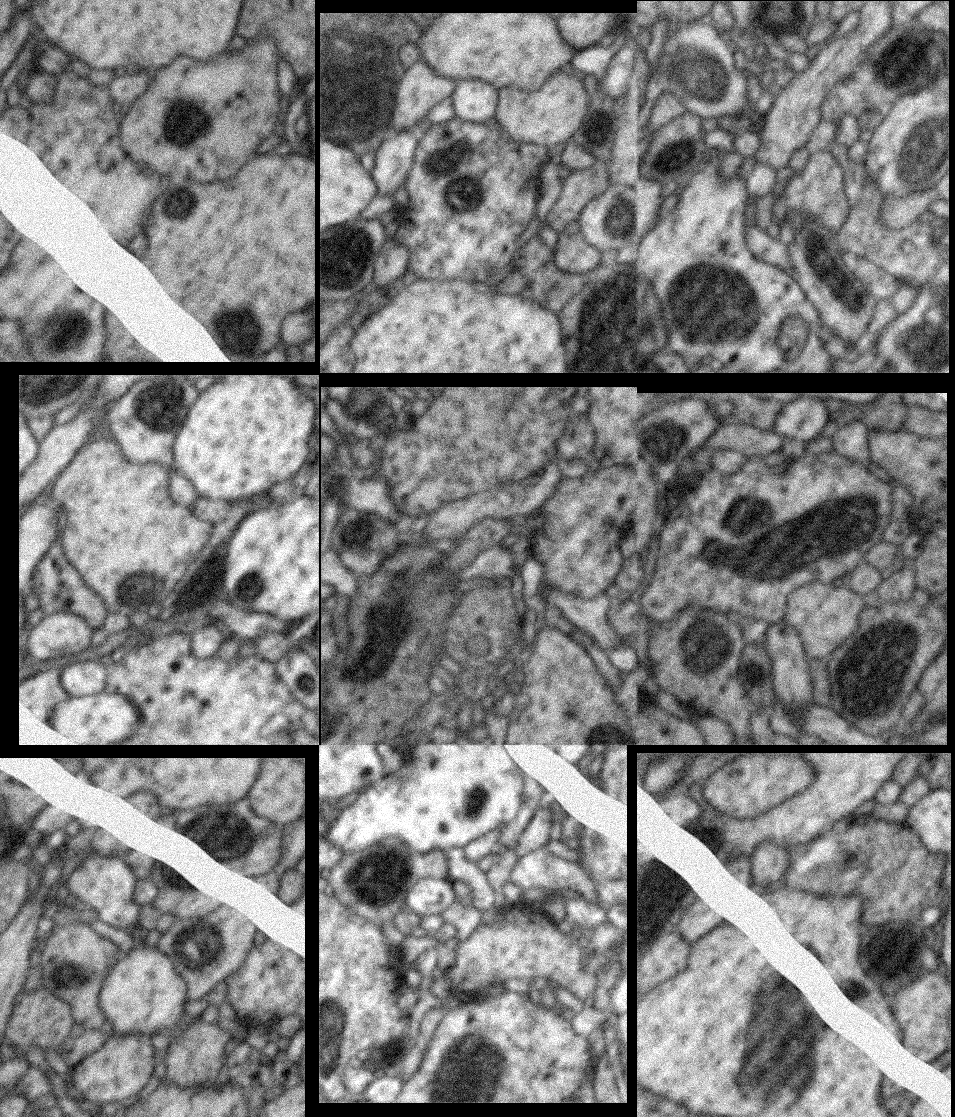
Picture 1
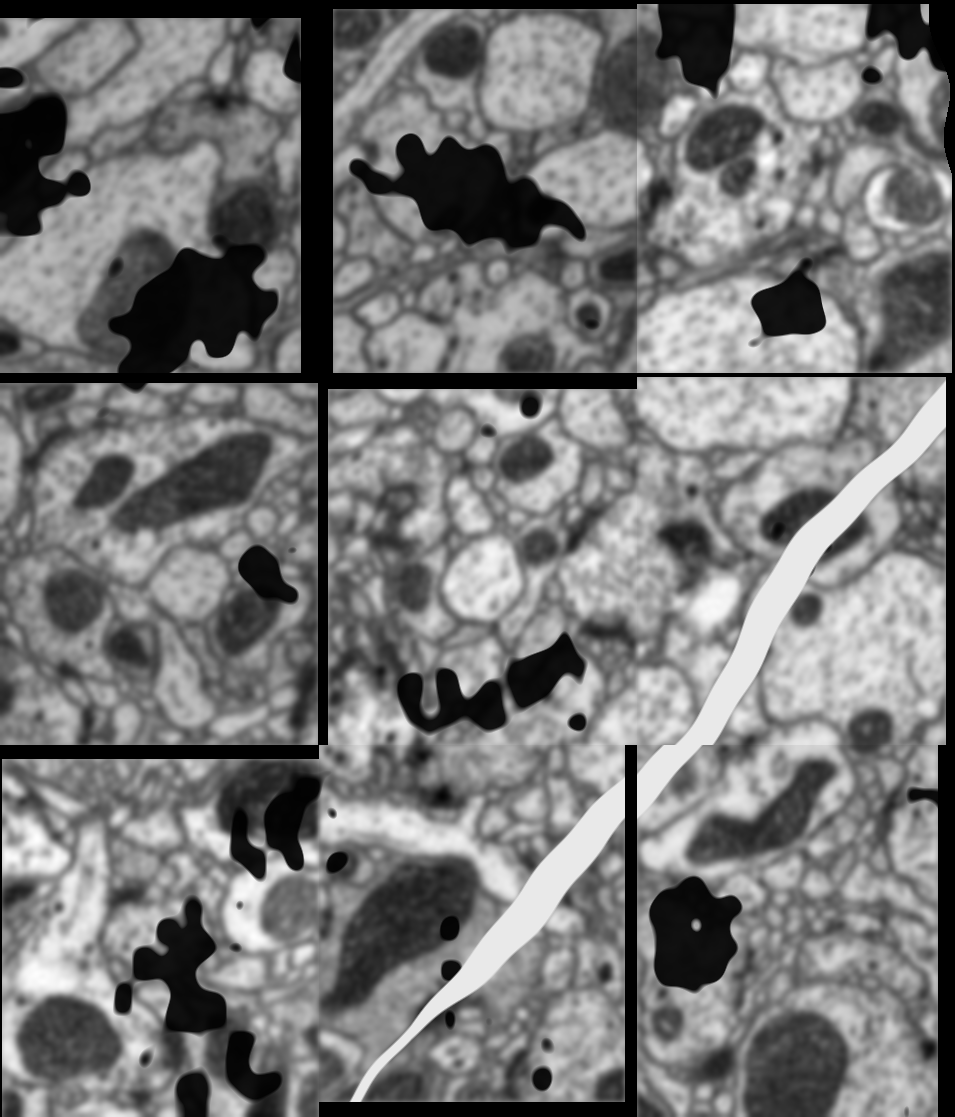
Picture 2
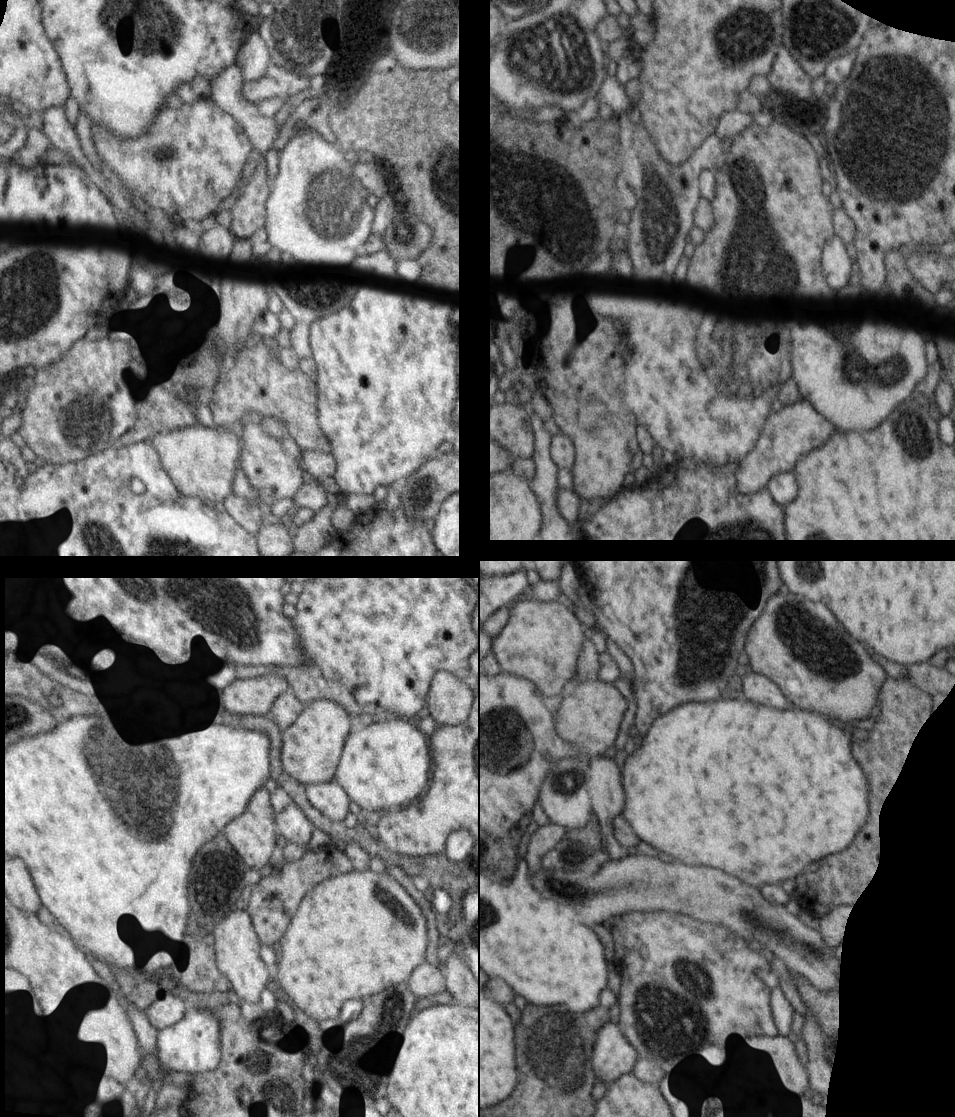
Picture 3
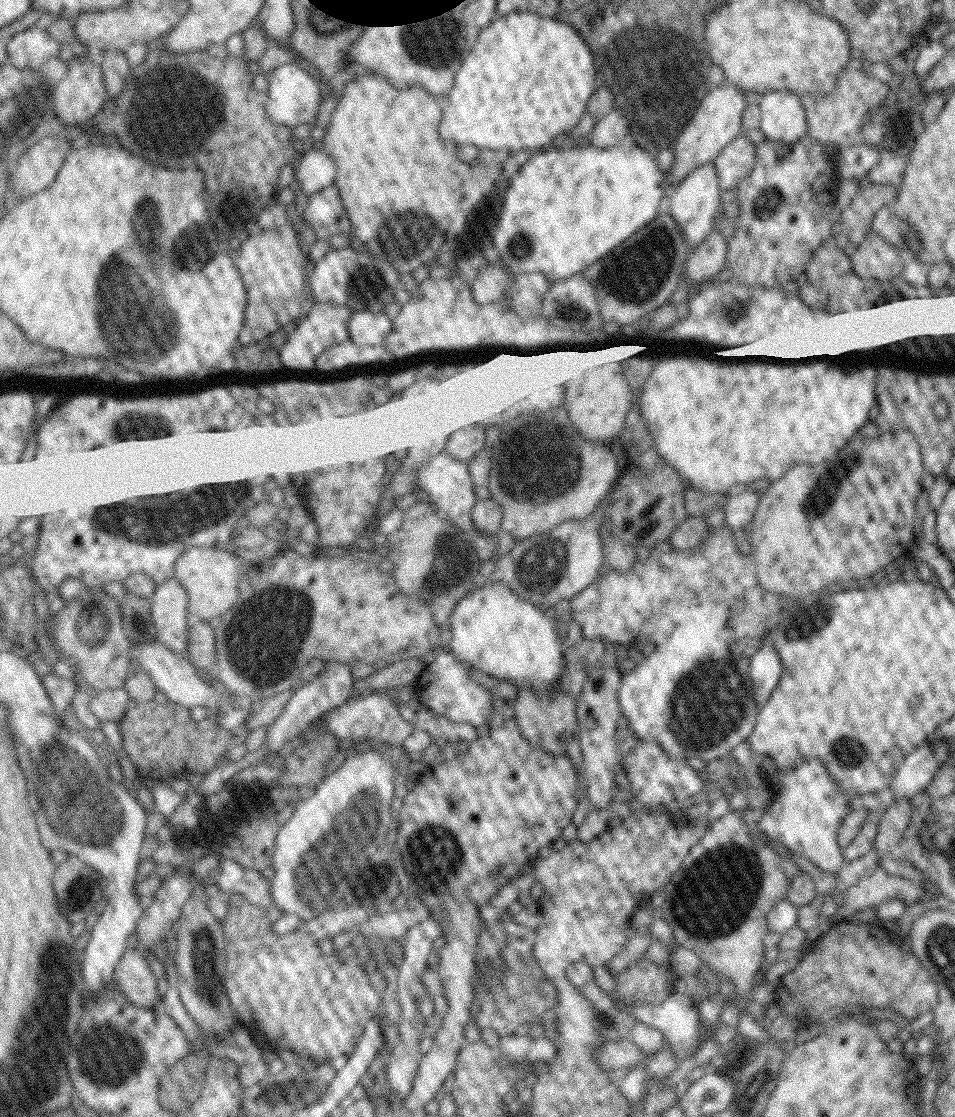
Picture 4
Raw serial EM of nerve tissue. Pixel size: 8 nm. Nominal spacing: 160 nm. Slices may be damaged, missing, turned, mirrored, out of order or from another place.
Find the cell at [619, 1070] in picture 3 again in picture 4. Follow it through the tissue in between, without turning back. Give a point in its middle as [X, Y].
[695, 200]

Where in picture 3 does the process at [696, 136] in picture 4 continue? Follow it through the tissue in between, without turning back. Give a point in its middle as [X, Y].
[627, 1103]

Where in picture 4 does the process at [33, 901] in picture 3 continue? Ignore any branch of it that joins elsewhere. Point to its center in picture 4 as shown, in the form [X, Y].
[82, 93]

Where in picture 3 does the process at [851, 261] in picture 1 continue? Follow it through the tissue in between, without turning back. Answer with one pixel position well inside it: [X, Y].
[188, 160]

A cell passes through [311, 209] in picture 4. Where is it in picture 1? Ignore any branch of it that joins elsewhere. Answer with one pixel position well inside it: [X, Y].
[59, 586]

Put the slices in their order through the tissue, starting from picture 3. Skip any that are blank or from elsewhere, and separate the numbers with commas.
3, 2, 1, 4

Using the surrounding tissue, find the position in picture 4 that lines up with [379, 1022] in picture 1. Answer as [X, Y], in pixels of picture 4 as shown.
[723, 1031]

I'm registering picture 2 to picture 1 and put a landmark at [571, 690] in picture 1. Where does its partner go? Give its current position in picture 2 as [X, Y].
[586, 1037]

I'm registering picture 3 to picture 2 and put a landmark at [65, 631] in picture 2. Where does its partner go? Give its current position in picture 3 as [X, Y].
[88, 375]

